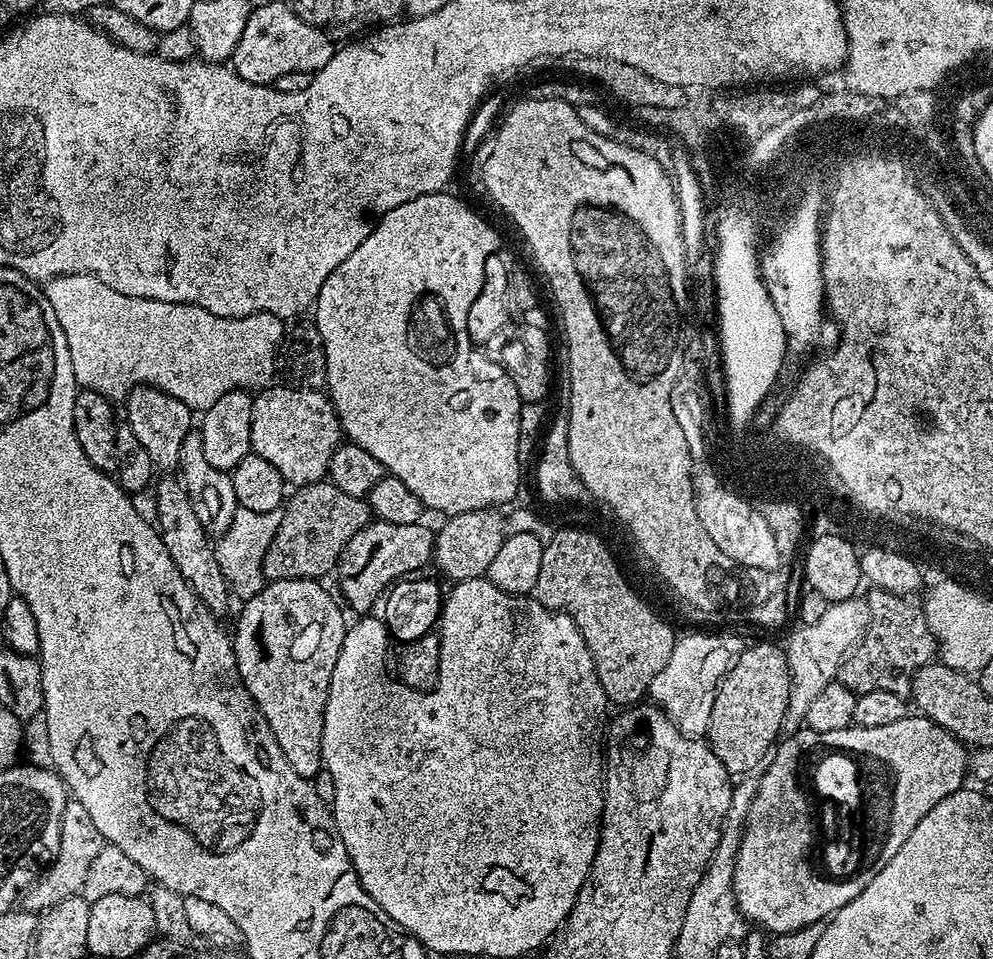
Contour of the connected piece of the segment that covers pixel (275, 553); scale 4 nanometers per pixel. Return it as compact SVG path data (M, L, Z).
M321 482L302 484L287 497L281 511L281 524L266 550L263 570L265 581L324 578L336 567L342 550L358 530L373 519L371 509L363 499L351 497L338 486Z

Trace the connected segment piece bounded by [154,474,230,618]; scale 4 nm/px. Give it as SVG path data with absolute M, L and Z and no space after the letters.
M172 474L155 481L156 488L156 520L158 531L166 550L170 550L170 558L174 558L174 566L178 574L182 574L184 581L198 594L198 598L218 618L224 618L228 612L228 598L230 599L230 587L228 580L216 560L213 541L208 532L203 528L202 522L195 514L191 498L185 490L183 483Z

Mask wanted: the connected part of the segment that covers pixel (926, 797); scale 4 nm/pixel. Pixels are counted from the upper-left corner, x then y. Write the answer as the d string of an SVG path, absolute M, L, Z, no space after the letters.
M919 714L903 716L898 722L890 722L890 726L870 726L869 728L849 726L842 730L826 730L825 732L815 732L801 727L785 735L775 745L767 761L768 769L761 774L756 788L754 784L754 791L746 805L748 817L744 820L744 833L742 831L739 833L732 865L732 897L736 899L737 913L743 919L745 916L746 919L753 920L756 923L753 925L757 929L768 934L793 932L811 924L827 921L833 912L837 912L839 908L846 906L854 898L858 898L858 894L862 894L864 887L871 882L872 871L881 859L880 851L884 848L884 835L887 834L888 823L892 820L892 808L896 812L912 812L915 808L920 808L921 813L928 812L939 800L950 793L957 792L965 783L964 772L966 776L970 756L967 751L965 753L964 751L966 751L965 745L955 736L951 736L945 728L939 728L933 720L927 720Z

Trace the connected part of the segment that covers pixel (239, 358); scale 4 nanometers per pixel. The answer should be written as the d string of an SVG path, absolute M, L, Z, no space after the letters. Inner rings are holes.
M90 274L56 276L43 285L44 297L58 314L58 326L66 334L74 378L81 389L97 392L113 402L123 401L133 388L155 386L178 398L187 408L203 410L218 398L237 390L259 390L273 383L278 357L285 341L286 324L269 312L255 312L238 318L222 318L193 304L171 304L150 298L118 294L106 282Z

